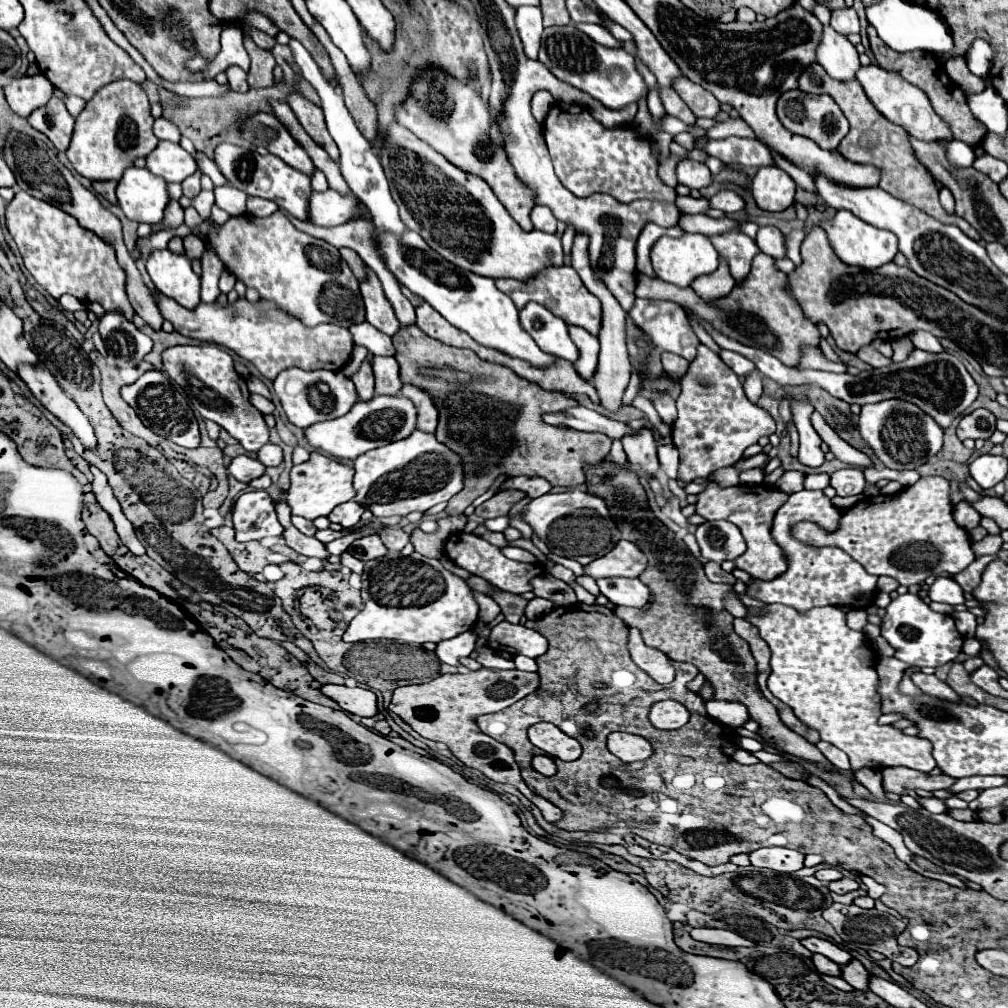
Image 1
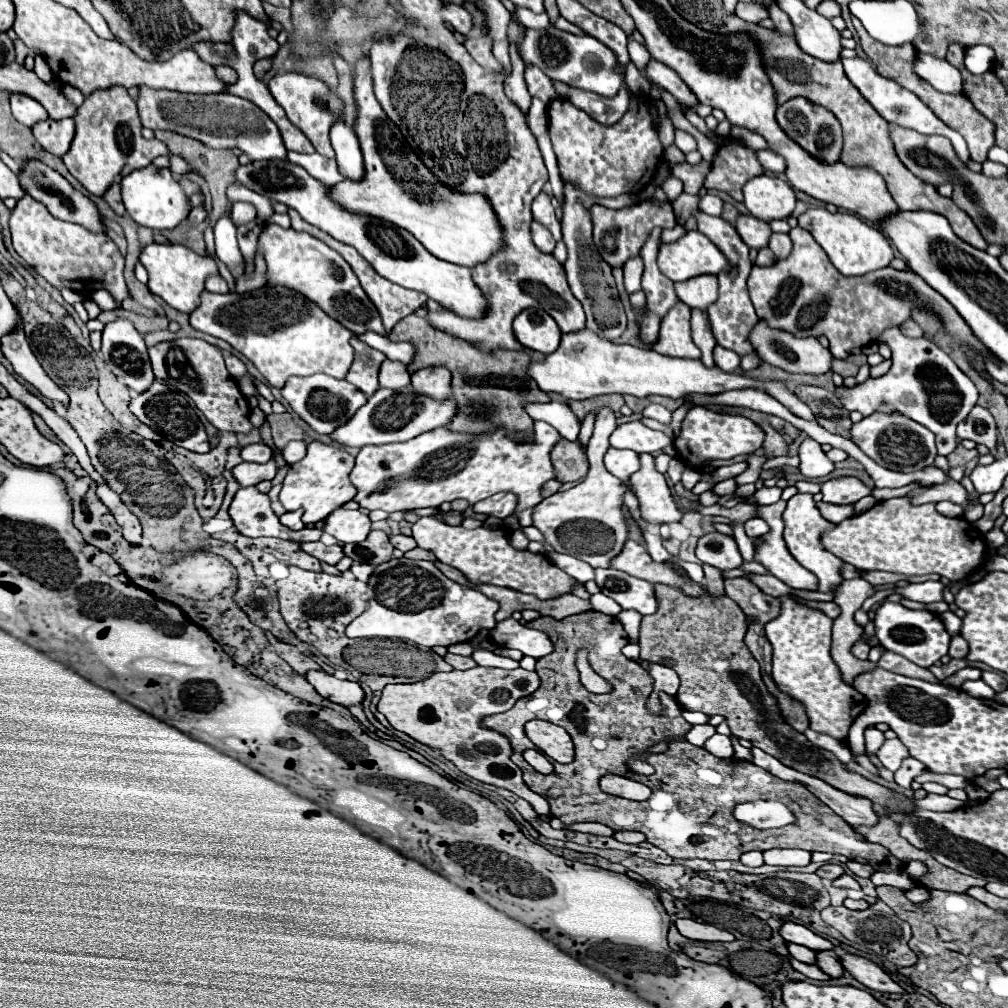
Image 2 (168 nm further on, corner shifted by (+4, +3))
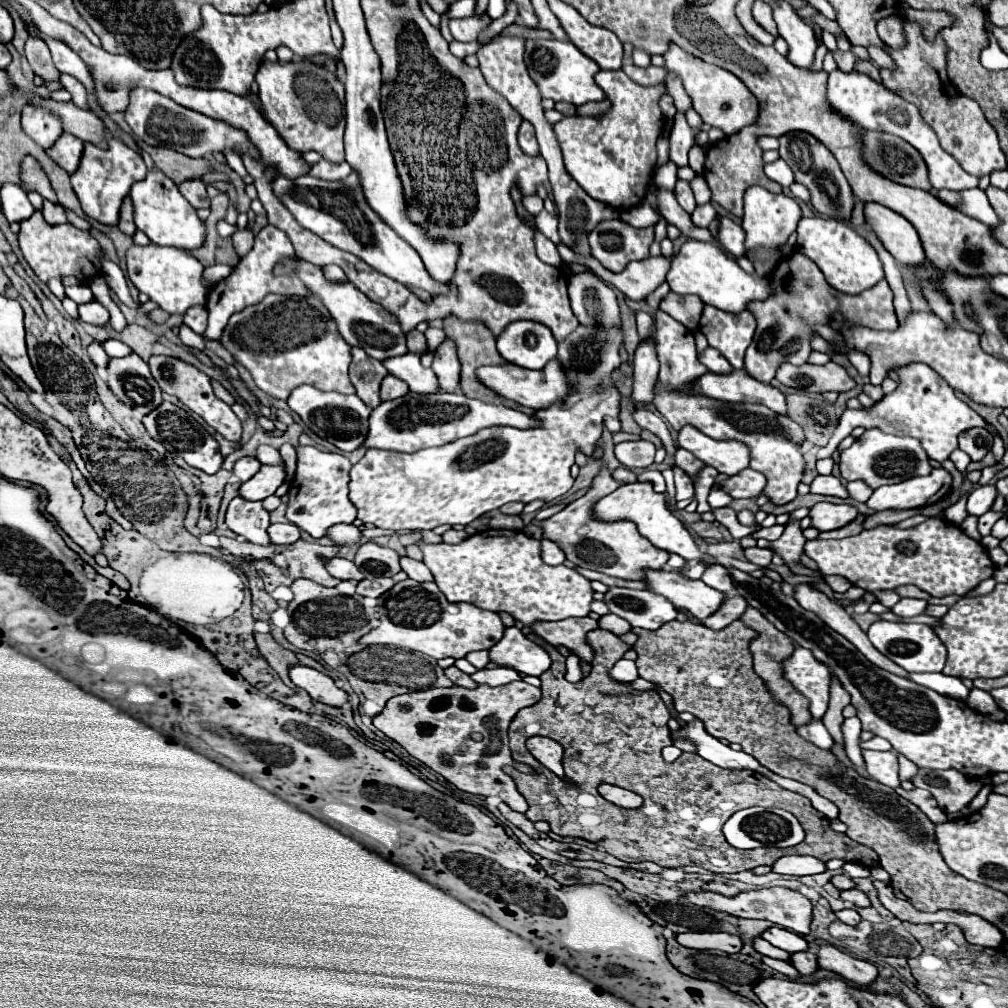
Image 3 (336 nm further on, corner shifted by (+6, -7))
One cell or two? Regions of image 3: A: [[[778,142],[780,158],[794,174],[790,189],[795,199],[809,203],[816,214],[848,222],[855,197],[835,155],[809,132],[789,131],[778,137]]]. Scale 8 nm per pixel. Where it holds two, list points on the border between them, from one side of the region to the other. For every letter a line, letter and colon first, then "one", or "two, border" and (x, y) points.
A: two, border (794, 181), (802, 183), (809, 191), (809, 203)

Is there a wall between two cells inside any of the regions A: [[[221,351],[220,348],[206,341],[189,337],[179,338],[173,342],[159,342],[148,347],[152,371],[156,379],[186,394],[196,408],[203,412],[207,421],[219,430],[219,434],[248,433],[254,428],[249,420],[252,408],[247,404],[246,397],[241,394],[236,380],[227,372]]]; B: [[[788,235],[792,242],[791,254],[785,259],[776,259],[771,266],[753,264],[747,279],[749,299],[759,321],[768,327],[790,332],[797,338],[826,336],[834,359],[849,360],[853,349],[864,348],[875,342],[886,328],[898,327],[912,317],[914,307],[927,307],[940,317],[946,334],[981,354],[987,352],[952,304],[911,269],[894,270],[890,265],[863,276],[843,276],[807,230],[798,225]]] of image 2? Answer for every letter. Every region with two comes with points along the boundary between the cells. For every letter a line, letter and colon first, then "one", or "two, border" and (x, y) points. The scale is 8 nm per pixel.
A: one
B: one

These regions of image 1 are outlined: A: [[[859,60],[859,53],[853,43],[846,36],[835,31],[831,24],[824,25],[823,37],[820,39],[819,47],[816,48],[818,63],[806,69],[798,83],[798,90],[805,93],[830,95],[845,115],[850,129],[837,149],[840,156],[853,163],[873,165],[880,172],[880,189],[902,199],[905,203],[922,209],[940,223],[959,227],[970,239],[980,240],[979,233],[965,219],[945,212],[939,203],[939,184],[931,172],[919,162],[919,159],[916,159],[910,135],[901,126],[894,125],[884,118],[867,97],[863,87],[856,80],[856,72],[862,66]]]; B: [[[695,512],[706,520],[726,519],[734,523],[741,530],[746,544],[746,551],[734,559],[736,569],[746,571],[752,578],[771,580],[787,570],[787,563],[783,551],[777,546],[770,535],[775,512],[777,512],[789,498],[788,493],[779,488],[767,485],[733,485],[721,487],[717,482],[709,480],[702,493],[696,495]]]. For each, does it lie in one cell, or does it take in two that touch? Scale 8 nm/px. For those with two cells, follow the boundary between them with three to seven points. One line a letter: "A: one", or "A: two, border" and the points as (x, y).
A: two, border (817, 63), (832, 78), (841, 81), (855, 80)
B: one

